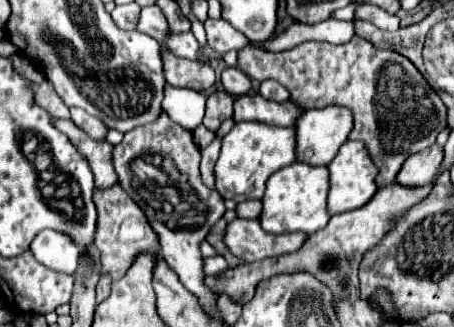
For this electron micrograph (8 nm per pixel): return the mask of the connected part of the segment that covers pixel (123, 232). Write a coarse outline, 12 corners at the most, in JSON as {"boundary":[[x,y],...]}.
{"boundary":[[120,185],[96,189],[100,273],[118,281],[138,253],[160,251]]}

